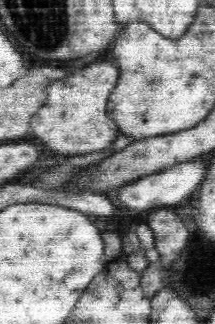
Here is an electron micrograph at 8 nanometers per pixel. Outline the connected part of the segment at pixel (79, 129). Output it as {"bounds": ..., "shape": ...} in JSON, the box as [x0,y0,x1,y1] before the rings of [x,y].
{"bounds":[30,64,118,155],"shape":[[[92,64],[90,70],[72,76],[68,84],[58,82],[50,88],[50,108],[40,108],[30,120],[32,134],[38,136],[58,154],[81,155],[110,148],[118,138],[118,126],[106,116],[106,104],[110,92],[118,80],[118,68],[112,64]]]}

